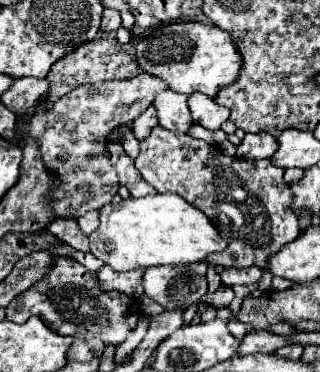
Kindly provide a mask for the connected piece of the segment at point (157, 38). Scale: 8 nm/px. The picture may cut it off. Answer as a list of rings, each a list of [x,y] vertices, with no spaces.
[[[178,21],[154,29],[138,41],[136,59],[142,71],[164,79],[176,93],[192,95],[198,91],[208,97],[214,97],[218,87],[232,83],[238,77],[238,67],[242,65],[238,51],[234,51],[234,41],[230,41],[226,31],[194,21]]]

